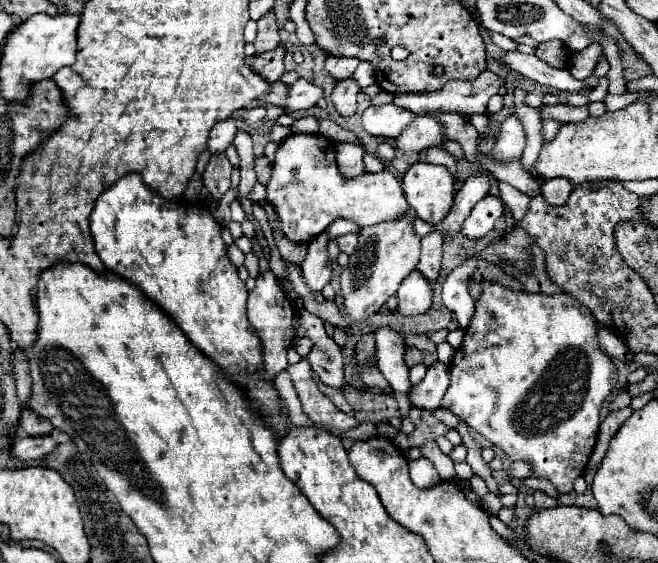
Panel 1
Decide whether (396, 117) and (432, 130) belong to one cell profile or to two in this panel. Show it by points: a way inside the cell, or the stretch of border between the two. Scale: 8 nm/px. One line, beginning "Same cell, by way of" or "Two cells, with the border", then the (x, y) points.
Two cells, with the border (395, 138), (401, 135), (401, 132), (406, 130), (406, 127), (409, 127), (410, 123), (413, 123), (417, 116)

